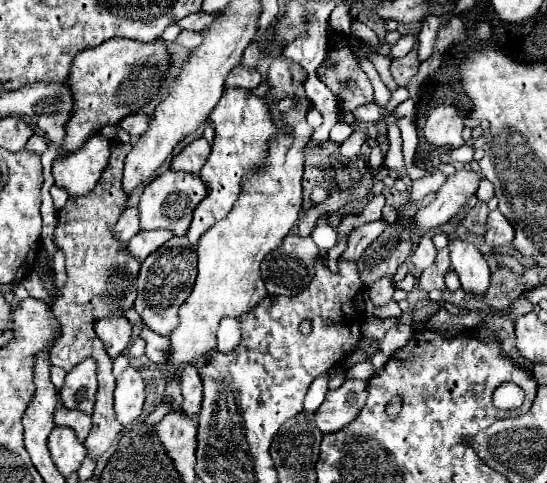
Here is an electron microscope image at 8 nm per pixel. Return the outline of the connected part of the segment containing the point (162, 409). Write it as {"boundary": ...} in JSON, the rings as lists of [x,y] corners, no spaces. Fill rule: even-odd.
{"boundary":[[[166,402],[160,403],[155,410],[146,418],[146,422],[148,424],[156,425],[168,412],[175,410],[174,406],[170,406],[170,404],[166,404]]]}

